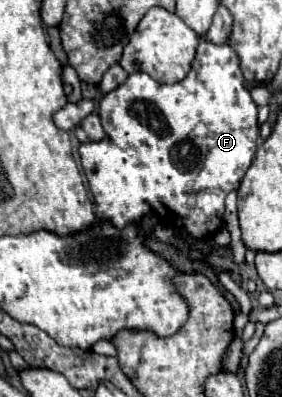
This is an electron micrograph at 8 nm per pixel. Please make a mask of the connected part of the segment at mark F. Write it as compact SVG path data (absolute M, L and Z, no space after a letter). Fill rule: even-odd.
M200 41L198 51L196 51L196 59L192 63L190 73L174 85L160 85L158 81L154 81L148 74L136 72L130 74L124 84L114 91L110 91L108 95L104 95L100 101L100 119L102 127L106 131L106 139L102 139L98 145L80 145L80 157L82 157L82 167L90 185L90 191L94 193L94 201L96 201L96 217L100 221L110 219L114 223L114 227L122 229L126 227L126 223L130 221L140 221L144 213L148 213L150 209L162 213L164 209L164 217L168 217L172 223L182 223L188 233L192 237L204 237L208 233L214 233L222 227L222 215L224 215L224 199L230 191L238 189L246 169L250 167L252 159L254 159L254 149L256 149L256 139L258 139L258 117L256 117L258 109L250 97L250 91L244 87L244 77L242 77L242 69L240 69L240 61L238 61L238 53L234 53L234 49L230 45L214 45L208 41Z

